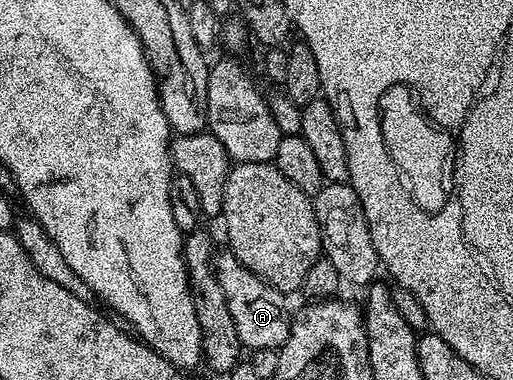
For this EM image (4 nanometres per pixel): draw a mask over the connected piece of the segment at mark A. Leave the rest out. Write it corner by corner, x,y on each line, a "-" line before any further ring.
230,253
217,254
214,259
217,281
221,283
222,291
231,302
234,325
238,337
245,348
252,351
262,349
277,349
283,347
286,337
292,328
292,319
288,315
288,303
283,294
271,287
265,279
260,279
238,257

